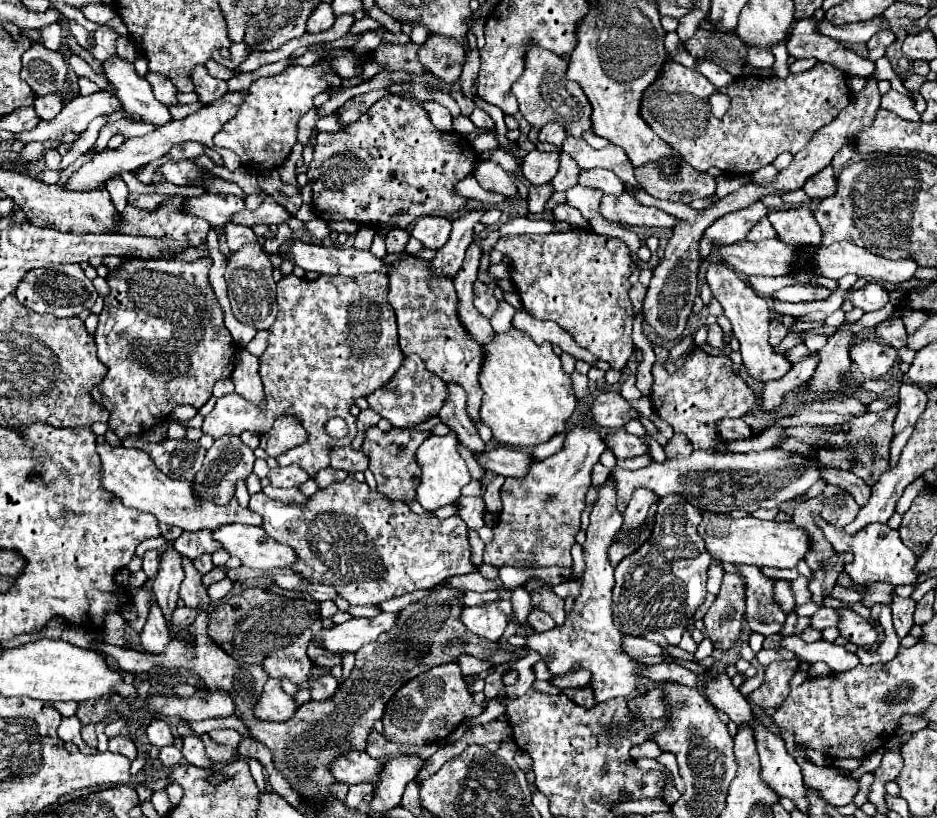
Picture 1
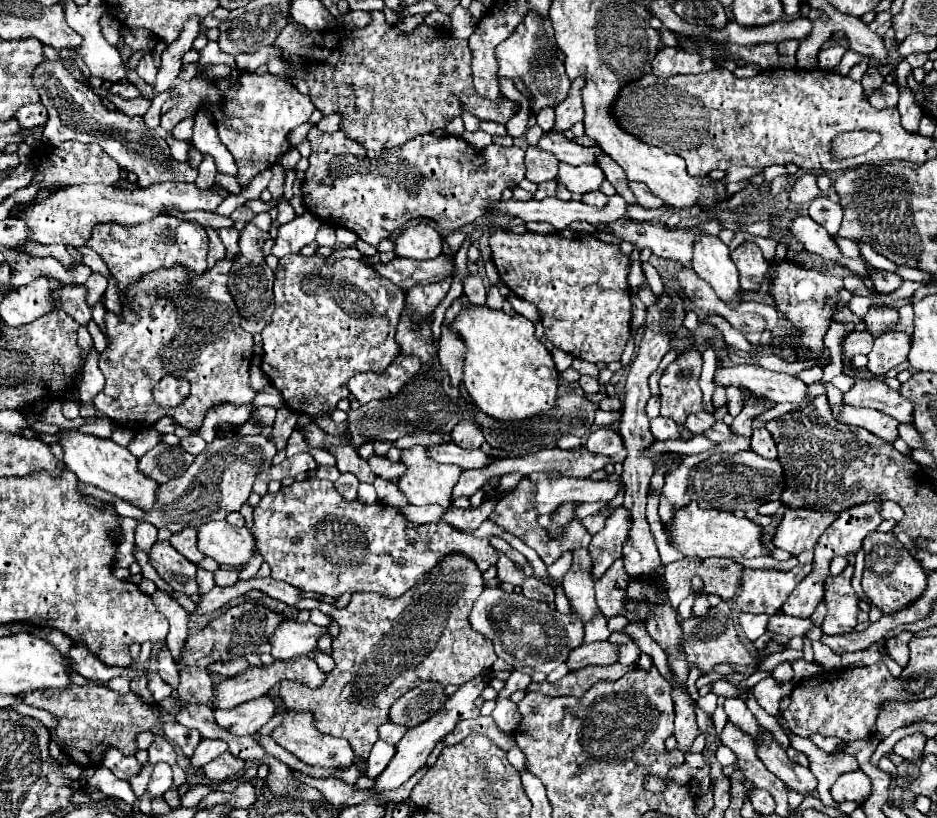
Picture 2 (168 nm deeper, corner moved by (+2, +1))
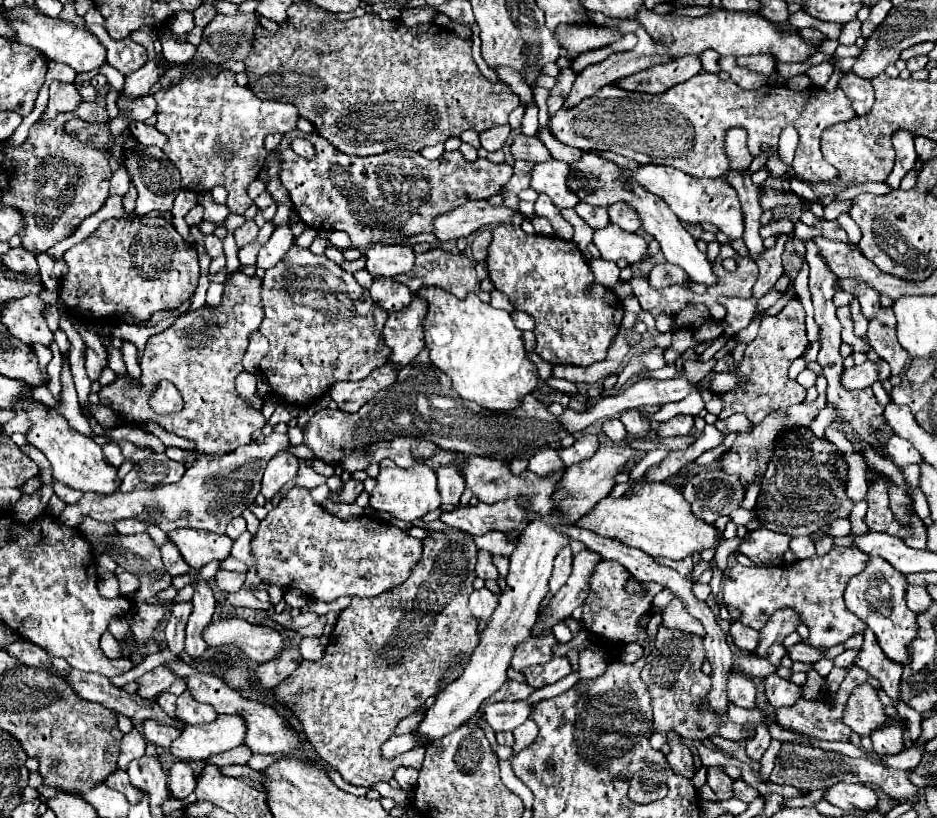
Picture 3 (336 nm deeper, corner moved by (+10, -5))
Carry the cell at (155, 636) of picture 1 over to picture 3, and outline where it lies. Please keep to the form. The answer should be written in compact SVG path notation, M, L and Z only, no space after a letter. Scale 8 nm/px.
M163 693L163 695L159 697L159 707L161 707L171 719L179 719L179 717L175 715L175 701L177 701L177 697L171 695L171 693Z

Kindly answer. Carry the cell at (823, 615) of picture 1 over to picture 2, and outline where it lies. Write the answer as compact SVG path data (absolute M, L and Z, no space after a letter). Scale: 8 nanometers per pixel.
M773 615L767 629L773 633L781 633L785 637L803 637L813 627L811 619L799 619L789 615Z

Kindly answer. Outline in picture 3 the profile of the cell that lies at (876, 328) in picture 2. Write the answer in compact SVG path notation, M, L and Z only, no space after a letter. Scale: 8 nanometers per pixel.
M841 279L837 283L839 283L839 287L843 291L851 293L853 297L857 297L857 301L861 303L861 311L863 311L863 315L867 319L871 319L873 313L877 313L877 309L881 309L881 305L879 305L879 293L873 287L869 287L867 283L857 281L857 279Z

